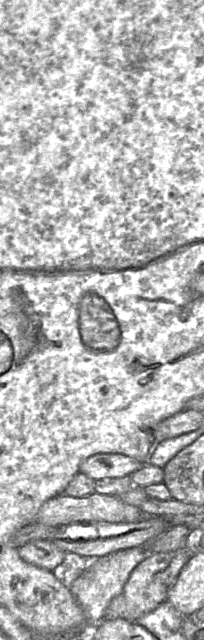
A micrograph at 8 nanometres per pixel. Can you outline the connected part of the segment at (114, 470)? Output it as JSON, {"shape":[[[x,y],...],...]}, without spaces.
{"shape":[[[119,453],[95,454],[85,459],[79,472],[93,480],[121,478],[138,471],[145,463]]]}

